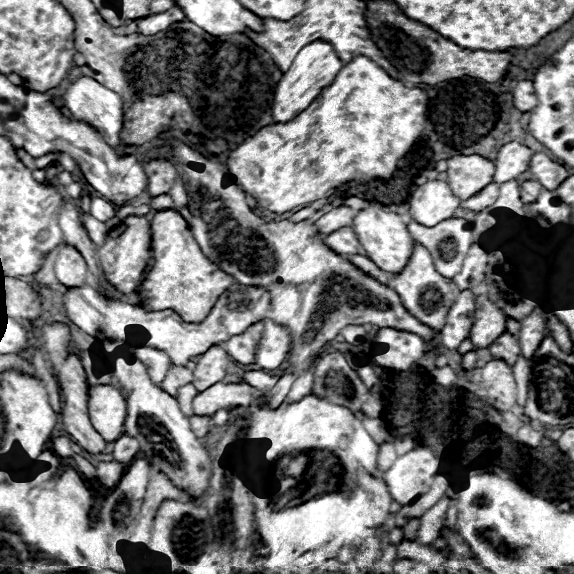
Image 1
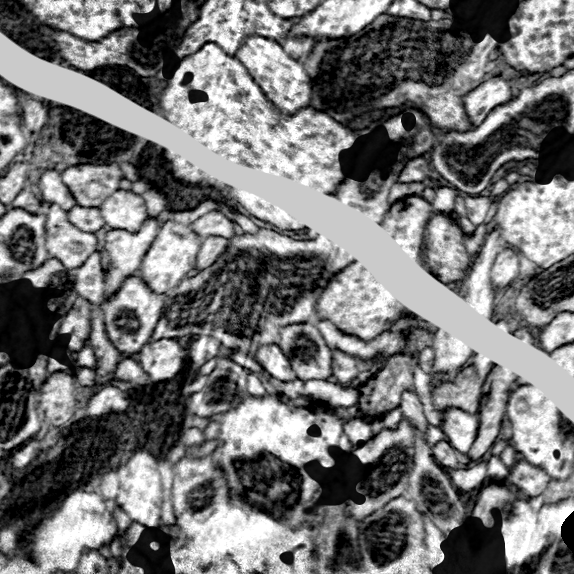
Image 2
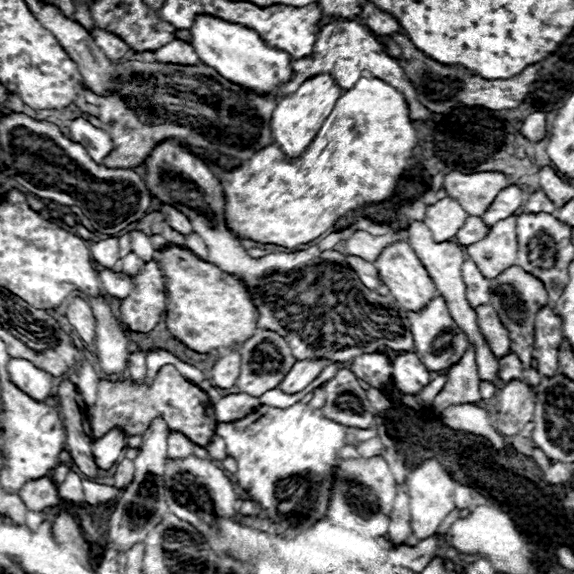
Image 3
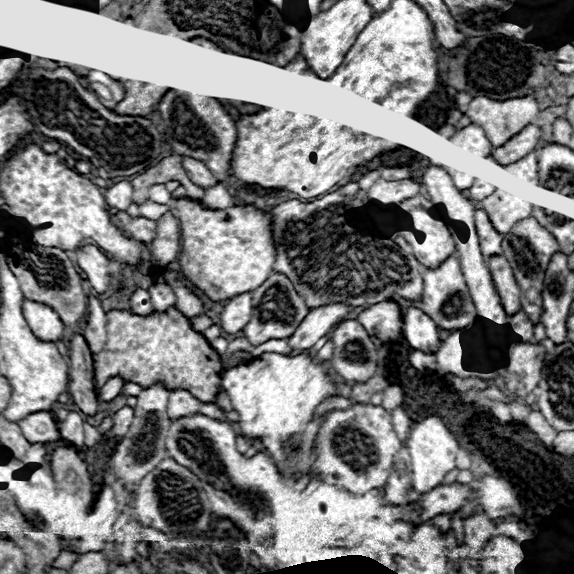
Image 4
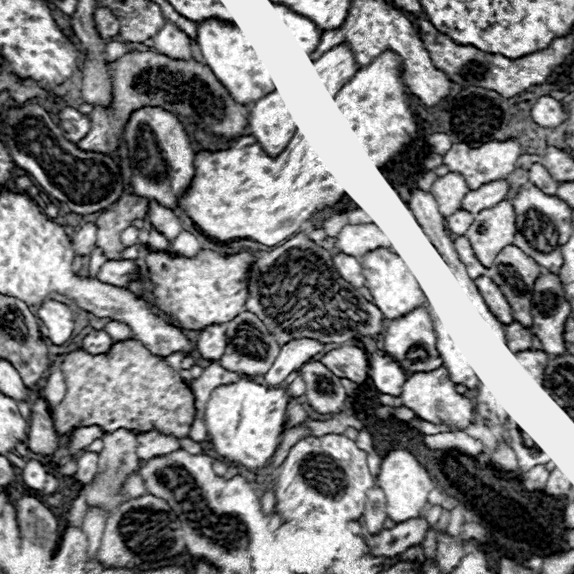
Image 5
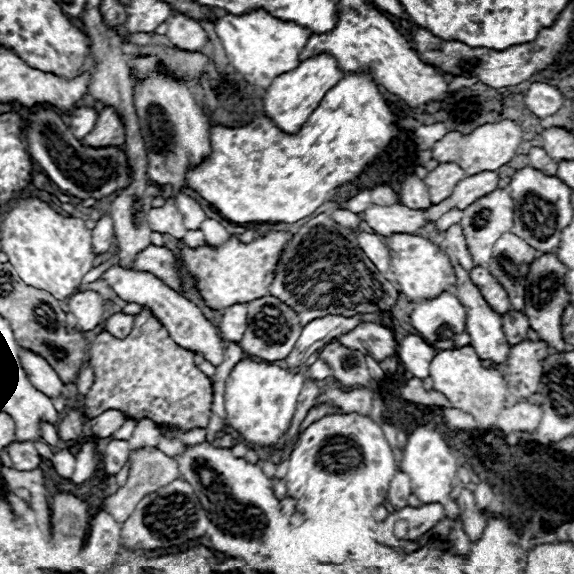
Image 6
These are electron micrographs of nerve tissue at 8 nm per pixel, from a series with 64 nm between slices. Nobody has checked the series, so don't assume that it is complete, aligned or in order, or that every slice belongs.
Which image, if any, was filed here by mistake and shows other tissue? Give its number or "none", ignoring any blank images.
none

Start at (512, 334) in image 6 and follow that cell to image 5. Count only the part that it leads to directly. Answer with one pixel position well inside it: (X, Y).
(518, 338)

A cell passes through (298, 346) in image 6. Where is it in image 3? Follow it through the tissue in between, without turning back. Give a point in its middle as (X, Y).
(304, 372)

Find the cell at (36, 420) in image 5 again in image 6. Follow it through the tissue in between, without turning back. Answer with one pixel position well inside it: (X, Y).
(72, 425)

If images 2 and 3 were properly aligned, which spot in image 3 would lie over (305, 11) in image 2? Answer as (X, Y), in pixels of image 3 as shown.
(276, 51)

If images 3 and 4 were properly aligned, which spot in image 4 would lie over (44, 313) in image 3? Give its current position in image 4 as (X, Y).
(55, 249)

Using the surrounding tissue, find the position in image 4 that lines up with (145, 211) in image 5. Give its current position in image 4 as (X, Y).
(182, 171)

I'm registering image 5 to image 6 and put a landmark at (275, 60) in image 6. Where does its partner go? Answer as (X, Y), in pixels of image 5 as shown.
(261, 80)

